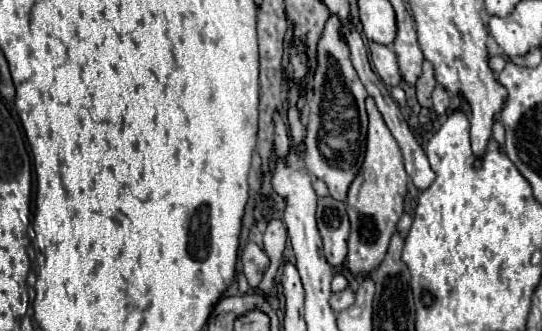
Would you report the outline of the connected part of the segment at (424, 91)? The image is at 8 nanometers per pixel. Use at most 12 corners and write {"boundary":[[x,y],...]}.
{"boundary":[[423,61],[423,73],[415,85],[421,105],[431,107],[431,91],[437,81],[433,65]]}

